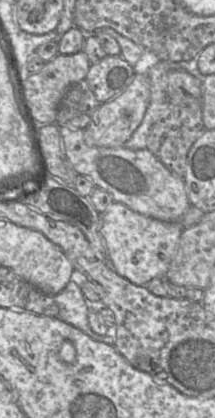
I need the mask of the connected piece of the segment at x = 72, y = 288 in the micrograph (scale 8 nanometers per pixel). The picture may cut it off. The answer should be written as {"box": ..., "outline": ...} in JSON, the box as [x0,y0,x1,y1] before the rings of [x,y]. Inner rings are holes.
{"box":[53,279,114,345],"outline":[[[79,279],[70,280],[66,287],[53,297],[59,308],[58,319],[78,328],[97,341],[114,345],[112,334],[100,335],[91,329],[88,320],[90,304],[82,294]]]}

